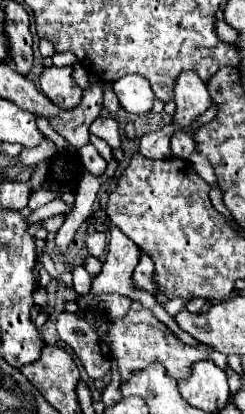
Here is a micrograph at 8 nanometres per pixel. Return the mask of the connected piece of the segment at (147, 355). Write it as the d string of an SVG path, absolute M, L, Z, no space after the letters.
M138 301L132 303L130 311L126 313L126 317L112 321L110 325L110 347L118 359L118 367L120 367L120 375L122 379L128 379L132 371L136 369L144 369L154 361L160 361L166 371L174 377L174 379L182 379L190 375L190 365L202 359L208 359L206 355L206 345L200 347L190 347L184 345L162 321L158 321L150 309L142 307Z

